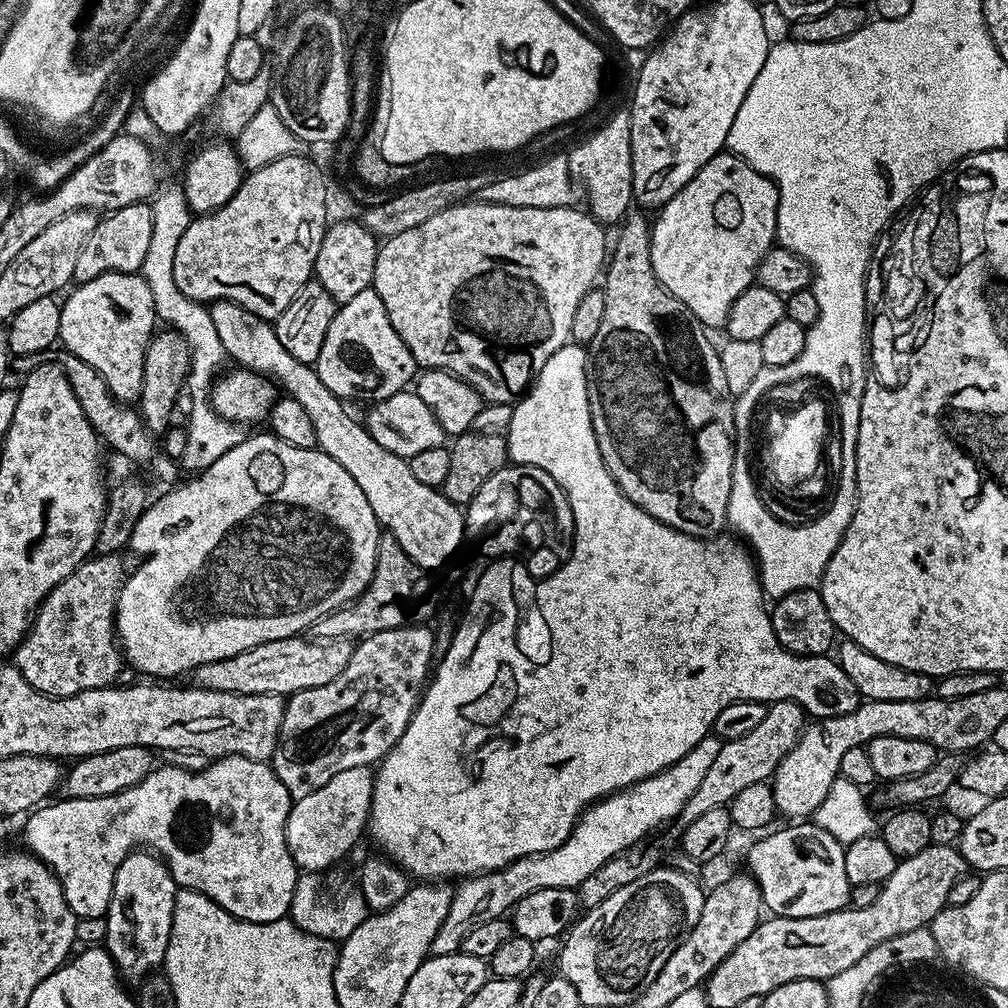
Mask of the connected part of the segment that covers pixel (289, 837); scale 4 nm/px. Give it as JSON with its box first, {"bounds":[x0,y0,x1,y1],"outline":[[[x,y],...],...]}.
{"bounds":[286,766,375,873],"outline":[[[354,766],[354,770],[334,774],[322,790],[293,803],[286,822],[286,846],[301,873],[323,873],[323,868],[338,863],[359,842],[360,835],[365,835],[375,781],[371,767]]]}

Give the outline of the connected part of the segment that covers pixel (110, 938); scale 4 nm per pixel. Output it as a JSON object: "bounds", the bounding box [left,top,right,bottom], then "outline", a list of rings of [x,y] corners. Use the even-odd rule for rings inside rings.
{"bounds":[103,850,178,982],"outline":[[[151,850],[128,853],[114,874],[108,915],[103,921],[103,943],[112,955],[116,970],[125,981],[139,982],[153,975],[163,965],[174,922],[174,902],[178,885],[172,871]]]}

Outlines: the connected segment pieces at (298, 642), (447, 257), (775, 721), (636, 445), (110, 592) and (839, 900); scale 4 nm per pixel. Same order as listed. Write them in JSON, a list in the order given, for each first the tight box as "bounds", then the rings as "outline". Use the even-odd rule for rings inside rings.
[{"bounds":[195,634,353,698],"outline":[[[300,634],[287,636],[254,646],[242,654],[234,654],[234,658],[206,662],[201,668],[195,669],[195,683],[201,688],[230,694],[274,694],[287,698],[295,692],[314,690],[314,686],[326,686],[326,682],[334,682],[334,678],[346,670],[353,647],[351,639],[317,642]]]},{"bounds":[372,202,606,405],"outline":[[[461,202],[434,214],[434,218],[426,218],[422,226],[410,226],[410,230],[402,230],[402,234],[387,237],[379,245],[374,266],[372,289],[382,298],[382,306],[386,306],[386,314],[390,314],[390,326],[398,330],[398,338],[406,342],[410,354],[414,354],[417,365],[421,369],[440,369],[450,372],[471,386],[484,402],[492,404],[515,405],[516,401],[532,386],[537,374],[550,362],[550,354],[554,354],[562,345],[569,343],[572,335],[574,314],[578,311],[578,302],[586,293],[593,291],[592,284],[601,279],[602,269],[606,264],[606,244],[604,248],[605,225],[601,224],[587,211],[579,207],[551,208],[550,210],[534,210],[518,206],[498,206],[483,202]]]},{"bounds":[674,700,805,830],"outline":[[[777,700],[769,703],[766,718],[758,722],[755,730],[750,730],[750,734],[742,734],[742,738],[721,743],[710,770],[706,770],[702,778],[702,786],[693,788],[691,794],[686,797],[682,810],[674,821],[675,827],[682,830],[690,826],[690,822],[694,822],[694,818],[698,818],[699,815],[715,808],[725,807],[732,801],[734,794],[739,794],[746,786],[754,786],[754,782],[771,781],[782,758],[786,758],[786,754],[790,754],[790,750],[794,748],[794,742],[798,742],[805,723],[804,709],[793,700]]]},{"bounds":[586,210,736,536],"outline":[[[630,210],[618,225],[620,233],[616,236],[616,245],[611,245],[610,259],[602,276],[602,291],[606,298],[606,311],[602,313],[602,326],[598,326],[598,334],[586,345],[588,353],[588,405],[590,406],[590,422],[594,426],[594,438],[598,442],[598,450],[602,454],[602,462],[606,470],[614,478],[614,482],[646,514],[658,518],[666,526],[691,536],[715,536],[728,523],[728,503],[730,502],[730,478],[734,478],[734,454],[736,453],[736,427],[734,426],[734,397],[730,394],[730,386],[726,386],[726,377],[722,370],[722,358],[717,345],[712,345],[702,331],[700,319],[678,302],[666,286],[654,274],[654,266],[650,258],[652,230],[650,220],[640,210]]]},{"bounds":[14,555,126,696],"outline":[[[93,555],[79,564],[40,604],[36,618],[28,630],[28,635],[14,653],[14,666],[34,686],[34,690],[47,696],[73,696],[82,690],[107,688],[115,685],[120,676],[122,653],[116,639],[116,603],[120,597],[120,587],[126,579],[124,564],[119,555]]]},{"bounds":[748,822,850,918],"outline":[[[792,822],[789,828],[761,835],[748,852],[748,868],[760,887],[760,898],[772,916],[810,918],[827,912],[837,912],[850,900],[850,885],[846,878],[845,845],[836,841],[832,832],[820,832],[812,822]]]}]

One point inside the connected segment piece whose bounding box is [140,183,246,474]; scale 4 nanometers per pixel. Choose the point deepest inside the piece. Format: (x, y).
(209, 435)

